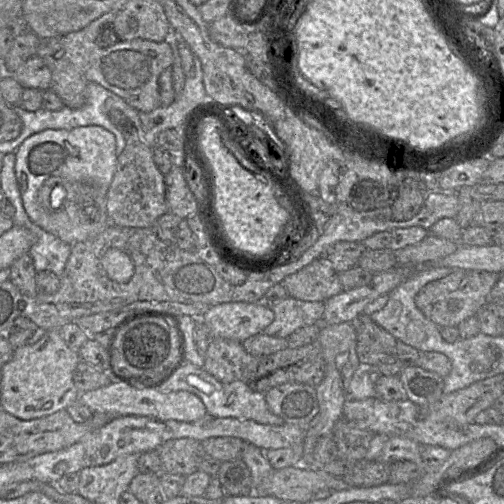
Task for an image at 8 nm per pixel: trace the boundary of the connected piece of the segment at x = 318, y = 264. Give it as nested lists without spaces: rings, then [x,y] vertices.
[[[324,257],[287,276],[281,284],[288,296],[310,302],[325,302],[343,290],[338,273]]]

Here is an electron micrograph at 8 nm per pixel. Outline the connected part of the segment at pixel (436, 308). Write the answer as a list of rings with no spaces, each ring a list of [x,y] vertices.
[[[453,270],[441,279],[427,283],[415,297],[418,309],[432,322],[442,327],[457,327],[463,320],[475,316],[489,302],[489,294],[500,274],[487,271]]]

